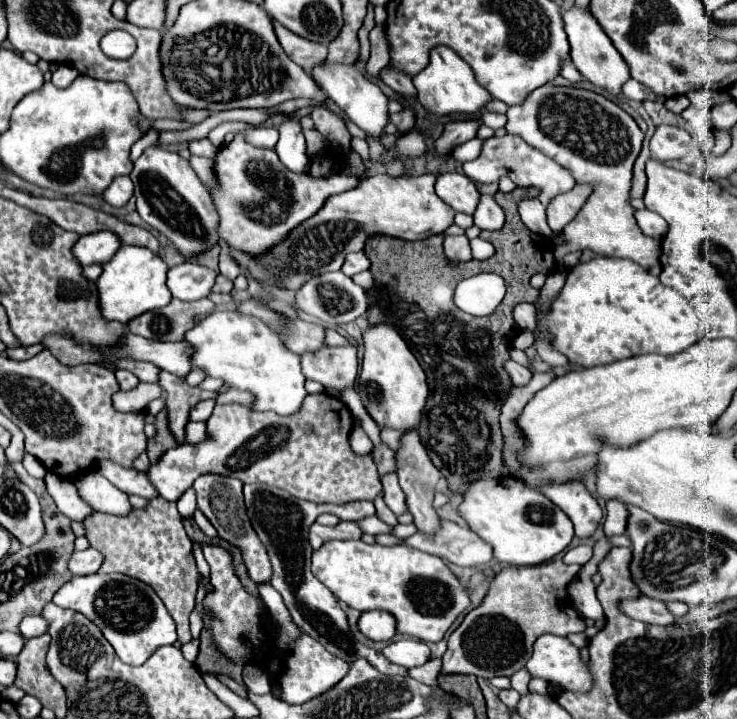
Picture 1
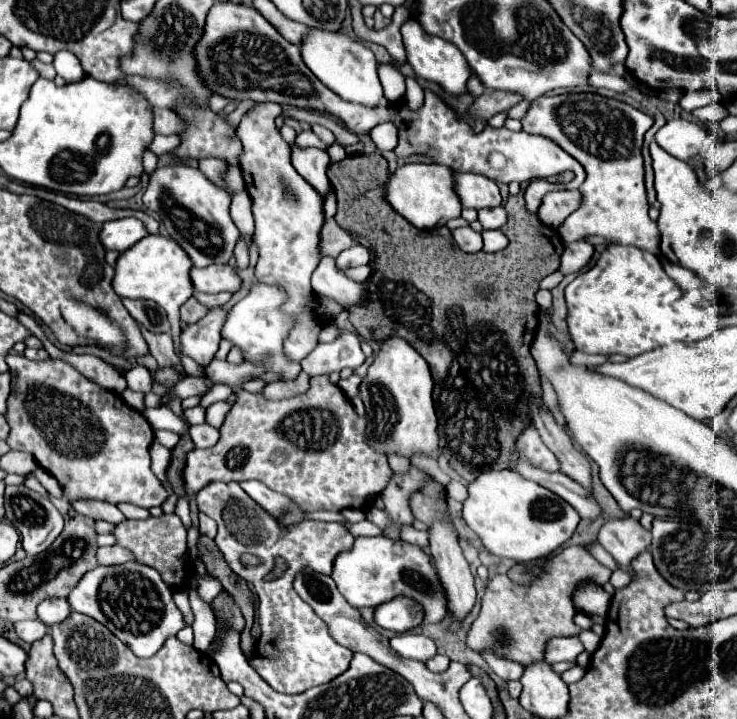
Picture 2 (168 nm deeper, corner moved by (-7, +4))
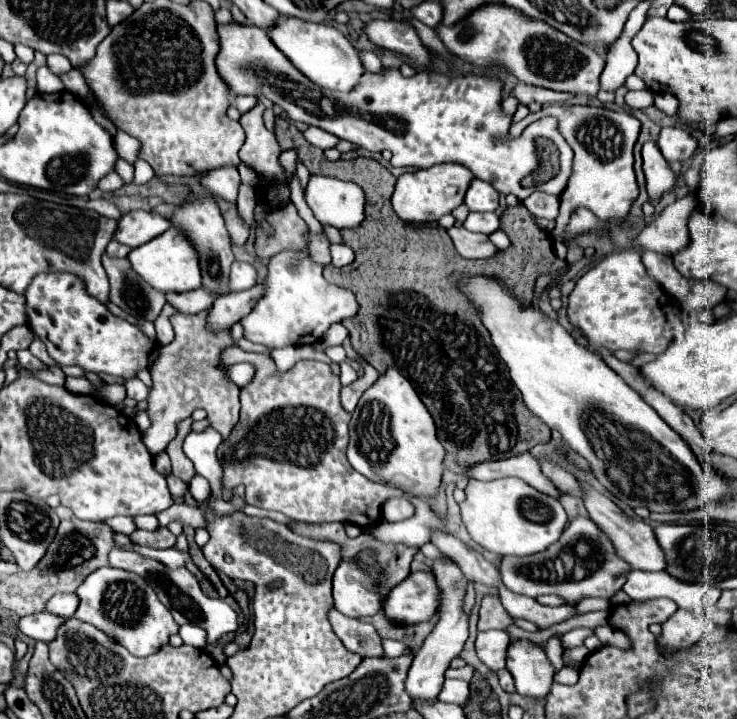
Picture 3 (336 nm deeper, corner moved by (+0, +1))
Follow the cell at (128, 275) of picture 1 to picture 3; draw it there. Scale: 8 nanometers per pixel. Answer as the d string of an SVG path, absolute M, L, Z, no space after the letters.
M170 228L158 238L134 248L128 254L132 266L136 272L154 288L160 292L188 292L200 288L200 264L198 264L198 252L194 250L188 236L184 236L182 230Z

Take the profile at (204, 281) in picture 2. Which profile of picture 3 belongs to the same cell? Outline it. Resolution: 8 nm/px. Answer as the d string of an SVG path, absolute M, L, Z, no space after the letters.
M234 260L232 272L230 272L230 290L240 292L240 290L252 288L254 284L256 284L256 268L248 262Z

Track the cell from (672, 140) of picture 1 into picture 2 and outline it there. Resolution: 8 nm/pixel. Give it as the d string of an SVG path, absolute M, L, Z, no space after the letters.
M671 119L667 121L655 135L659 147L663 147L669 155L687 161L689 157L699 153L699 147L705 139L705 129L685 121L685 119Z

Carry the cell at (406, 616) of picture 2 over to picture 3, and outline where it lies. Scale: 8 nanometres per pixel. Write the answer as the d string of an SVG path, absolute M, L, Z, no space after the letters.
M412 572L394 586L384 602L386 616L396 624L426 622L438 608L440 588L432 572Z

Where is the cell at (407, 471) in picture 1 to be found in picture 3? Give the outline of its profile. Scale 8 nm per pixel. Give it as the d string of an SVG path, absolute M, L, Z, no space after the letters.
M436 560L432 566L432 572L436 574L438 586L442 590L440 598L440 620L436 628L428 634L422 648L414 654L414 662L408 670L406 678L406 692L412 698L412 702L436 702L438 694L444 684L444 672L448 670L450 662L462 652L466 640L468 640L468 616L462 612L462 602L466 596L468 580L460 572L460 568L446 560Z

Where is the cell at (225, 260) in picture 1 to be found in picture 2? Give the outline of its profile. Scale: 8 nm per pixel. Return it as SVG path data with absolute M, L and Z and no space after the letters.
M241 191L233 195L231 203L231 219L237 225L241 237L251 237L253 235L253 215L251 215L251 199L247 197L247 191Z

